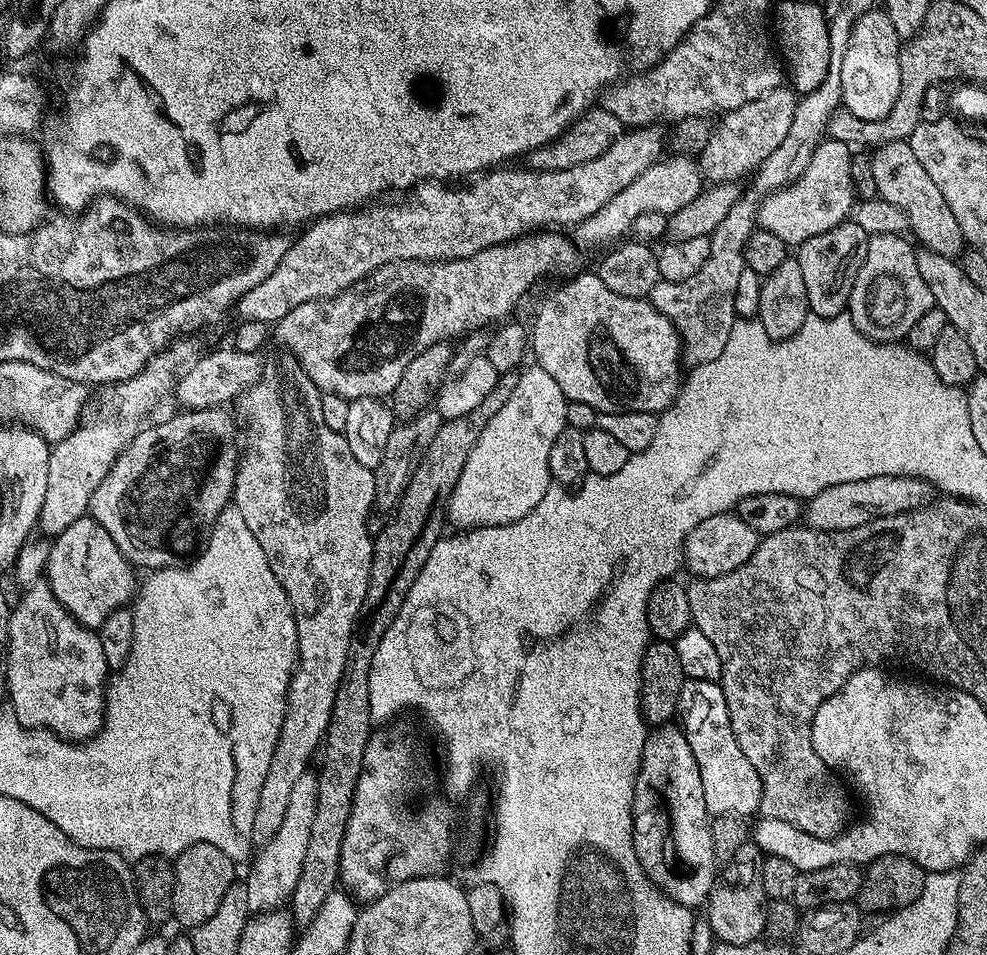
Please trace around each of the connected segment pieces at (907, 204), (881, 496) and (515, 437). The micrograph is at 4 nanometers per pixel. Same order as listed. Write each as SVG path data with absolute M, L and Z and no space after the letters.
M907 140L886 142L873 152L876 153L870 156L870 167L875 195L885 205L893 204L904 215L909 230L916 235L915 243L920 243L921 249L949 258L959 257L966 248L962 230L955 221L954 214L950 214L950 206L946 206L942 192L938 190L938 186L934 186L930 174L926 174L922 162L918 162L918 157L914 155Z
M917 476L862 478L858 482L838 482L838 486L826 486L826 490L807 501L802 516L807 527L817 528L823 532L854 530L854 526L866 526L866 522L871 520L927 508L933 500L932 485L918 479Z
M539 366L531 367L526 369L524 373L521 371L517 375L516 385L510 394L510 398L506 398L502 410L498 410L498 414L494 414L494 418L490 418L490 422L486 422L482 434L478 434L478 442L474 442L474 450L470 450L470 454L466 458L466 464L462 466L462 474L450 494L446 509L447 523L449 525L453 524L456 527L453 529L467 530L469 528L485 528L494 524L509 524L510 522L514 522L518 518L530 514L530 510L534 510L534 506L538 506L538 502L542 502L546 490L550 487L550 477L548 474L550 446L554 446L554 438L558 438L558 434L562 434L562 430L566 426L566 406L568 405L568 399L562 394L558 382L554 382L554 378L550 378L550 374L546 374L546 370L542 370Z

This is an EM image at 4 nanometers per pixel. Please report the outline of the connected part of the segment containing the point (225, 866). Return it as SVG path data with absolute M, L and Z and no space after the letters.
M198 842L182 854L174 857L174 902L172 903L172 915L175 923L185 924L188 930L197 928L206 918L214 915L226 890L230 890L232 884L237 883L236 876L237 861L231 860L218 846L210 846L210 842Z

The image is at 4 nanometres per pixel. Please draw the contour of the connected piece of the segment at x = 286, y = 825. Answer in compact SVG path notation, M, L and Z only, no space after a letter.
M309 770L294 785L282 826L272 840L255 853L257 856L252 864L252 873L246 877L249 913L274 912L283 909L291 901L292 892L302 875L302 862L305 861L306 846L309 845L310 830L313 829L314 806L318 806L318 780L317 773Z

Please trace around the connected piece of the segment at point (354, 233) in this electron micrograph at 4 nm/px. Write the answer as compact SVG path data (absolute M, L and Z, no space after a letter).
M649 126L625 131L602 154L598 154L590 162L582 162L582 166L570 166L570 170L515 172L512 166L504 166L499 170L485 171L479 178L471 181L473 184L469 188L447 188L449 185L444 182L421 182L400 198L405 200L400 200L397 204L376 202L359 210L333 212L330 216L322 216L311 221L301 231L305 232L289 243L286 254L278 262L270 278L258 282L254 290L245 294L237 302L235 311L240 312L240 320L266 322L272 326L277 320L286 318L286 314L290 314L294 306L336 296L351 284L357 284L374 270L395 260L457 260L470 254L478 254L483 248L504 244L520 236L525 230L534 230L539 226L564 226L560 224L578 225L602 210L602 206L606 206L606 202L610 202L614 194L626 190L626 186L630 186L630 182L634 182L634 178L638 178L642 170L661 159L666 148L666 136L660 130L659 127Z

